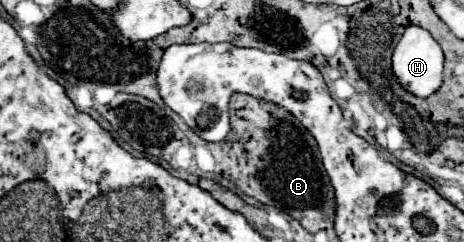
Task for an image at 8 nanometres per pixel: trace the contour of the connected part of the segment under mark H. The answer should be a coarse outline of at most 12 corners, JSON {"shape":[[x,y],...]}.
{"shape":[[408,27],[392,55],[396,79],[416,97],[442,85],[444,53]]}

